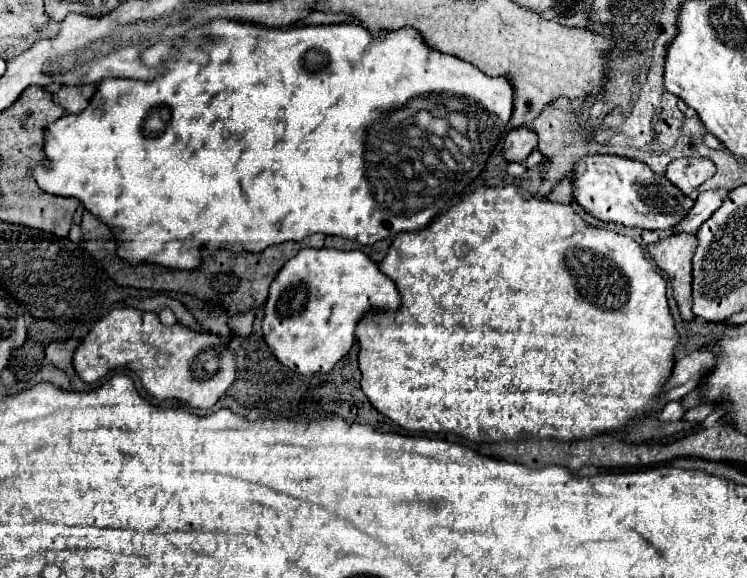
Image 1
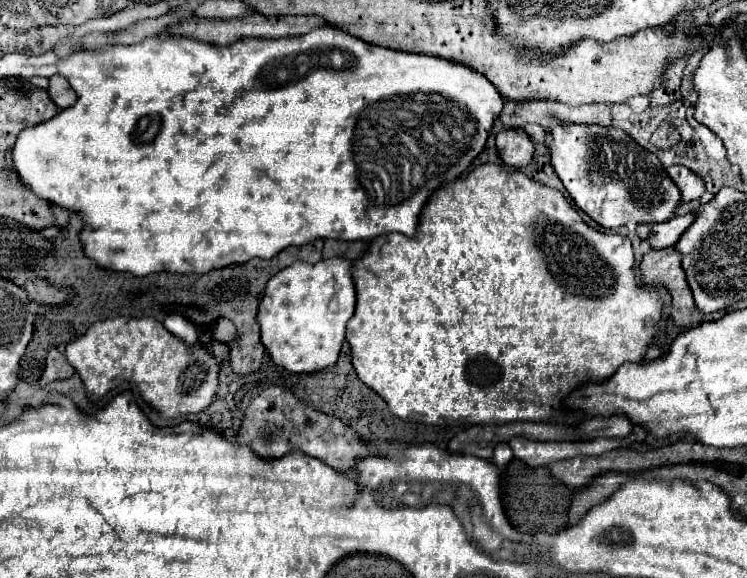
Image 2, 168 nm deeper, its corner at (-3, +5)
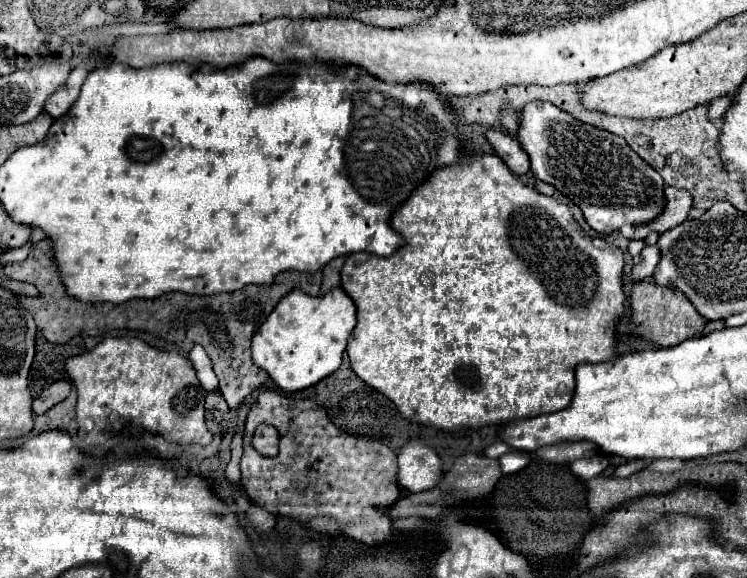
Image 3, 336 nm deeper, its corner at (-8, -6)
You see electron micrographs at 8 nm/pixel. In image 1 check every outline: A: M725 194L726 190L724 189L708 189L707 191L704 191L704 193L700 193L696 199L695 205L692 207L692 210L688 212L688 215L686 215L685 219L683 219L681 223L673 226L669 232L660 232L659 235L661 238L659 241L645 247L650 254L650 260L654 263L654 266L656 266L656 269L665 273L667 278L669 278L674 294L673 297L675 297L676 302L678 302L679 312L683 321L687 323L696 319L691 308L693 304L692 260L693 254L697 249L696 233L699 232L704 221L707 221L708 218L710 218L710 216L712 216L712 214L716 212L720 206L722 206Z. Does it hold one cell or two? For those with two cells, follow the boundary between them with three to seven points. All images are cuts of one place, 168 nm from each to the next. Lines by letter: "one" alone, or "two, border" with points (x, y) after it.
A: two, border (695, 234), (681, 231), (661, 238)

